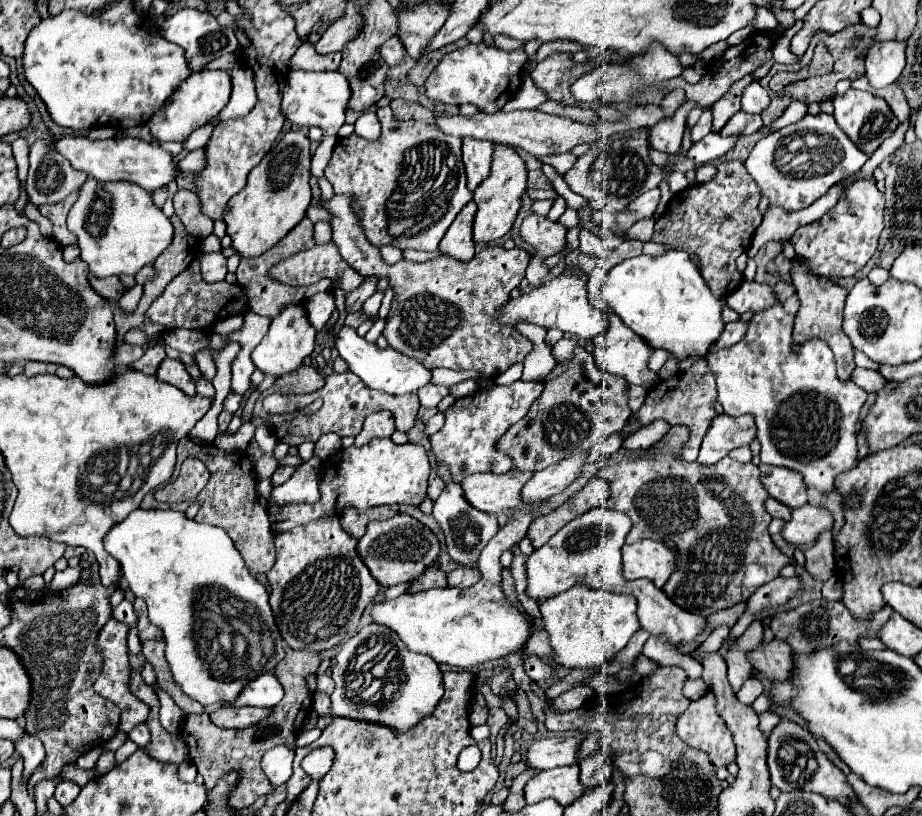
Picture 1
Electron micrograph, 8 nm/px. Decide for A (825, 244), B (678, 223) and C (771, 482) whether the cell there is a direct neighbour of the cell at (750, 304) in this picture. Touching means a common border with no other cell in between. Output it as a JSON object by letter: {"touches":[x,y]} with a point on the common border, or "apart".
{"A":"apart","B":{"touches":[733,289]},"C":"apart"}

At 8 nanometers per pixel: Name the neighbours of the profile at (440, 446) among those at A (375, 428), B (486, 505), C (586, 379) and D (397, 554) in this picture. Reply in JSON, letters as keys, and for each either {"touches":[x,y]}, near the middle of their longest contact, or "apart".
{"A":"apart","B":{"touches":[486,471]},"C":{"touches":[515,423]},"D":"apart"}

